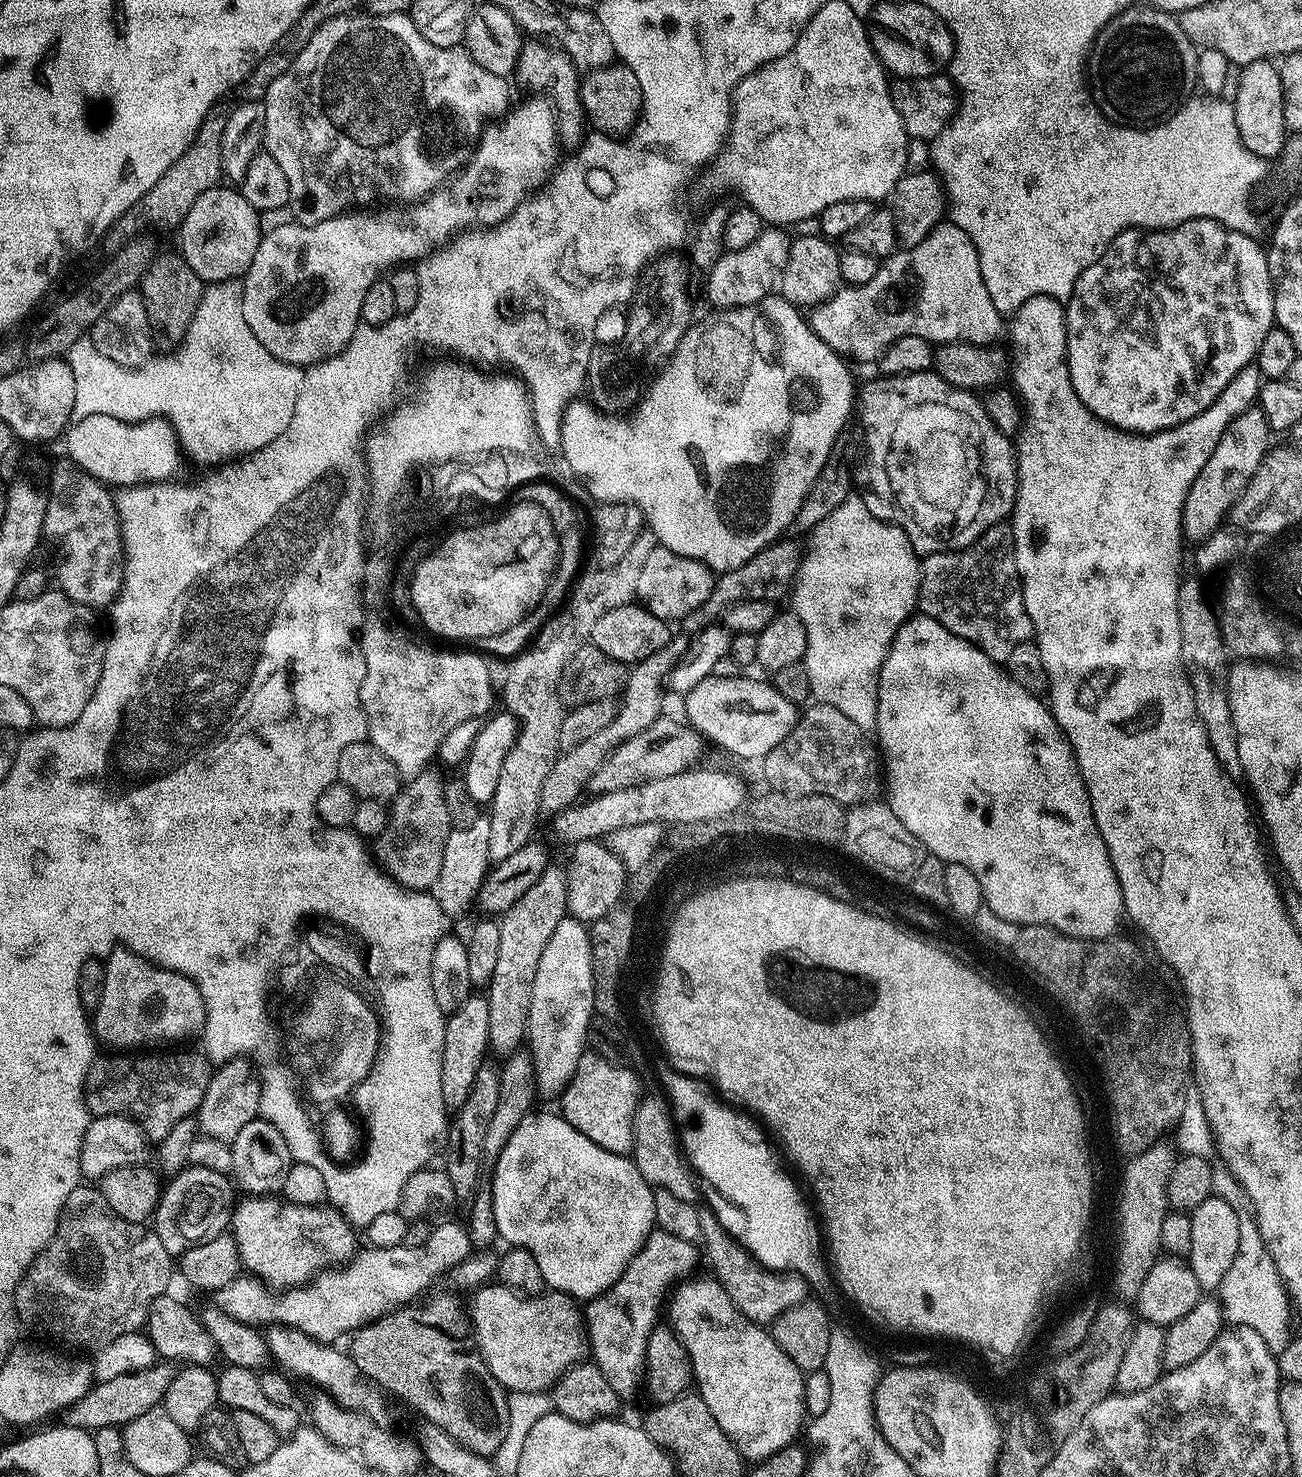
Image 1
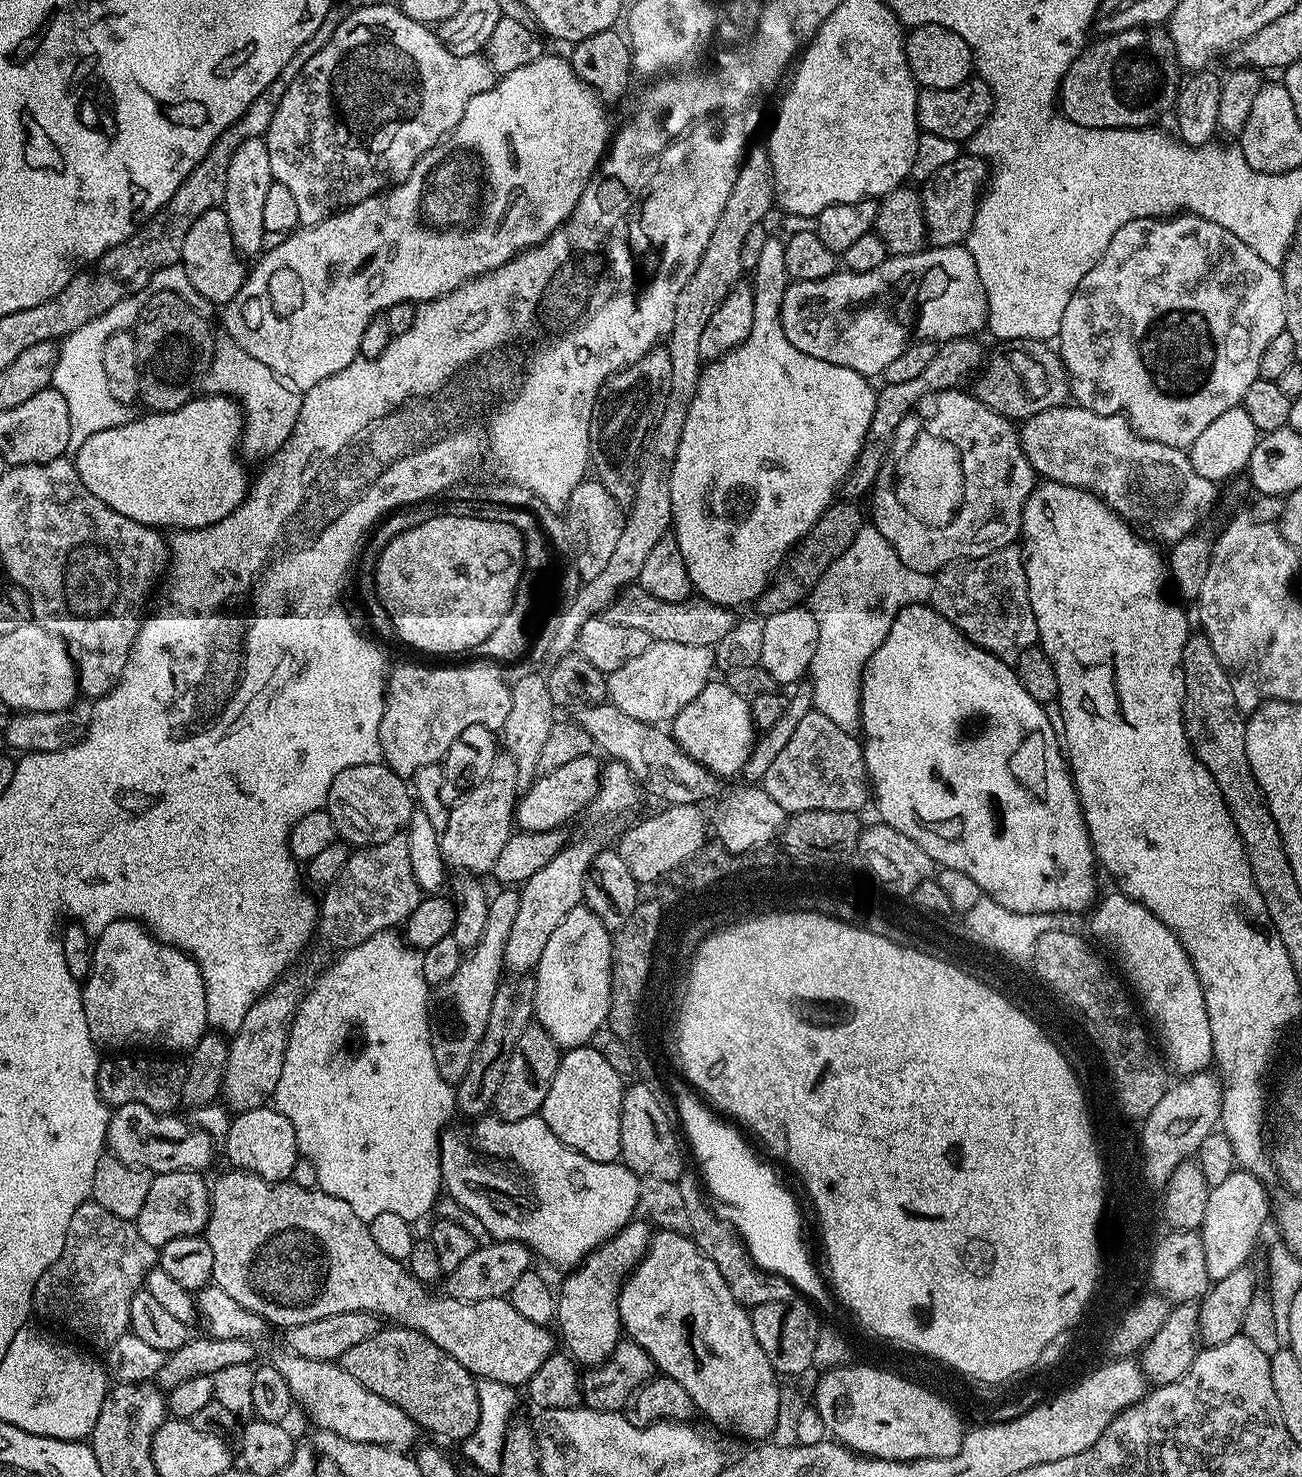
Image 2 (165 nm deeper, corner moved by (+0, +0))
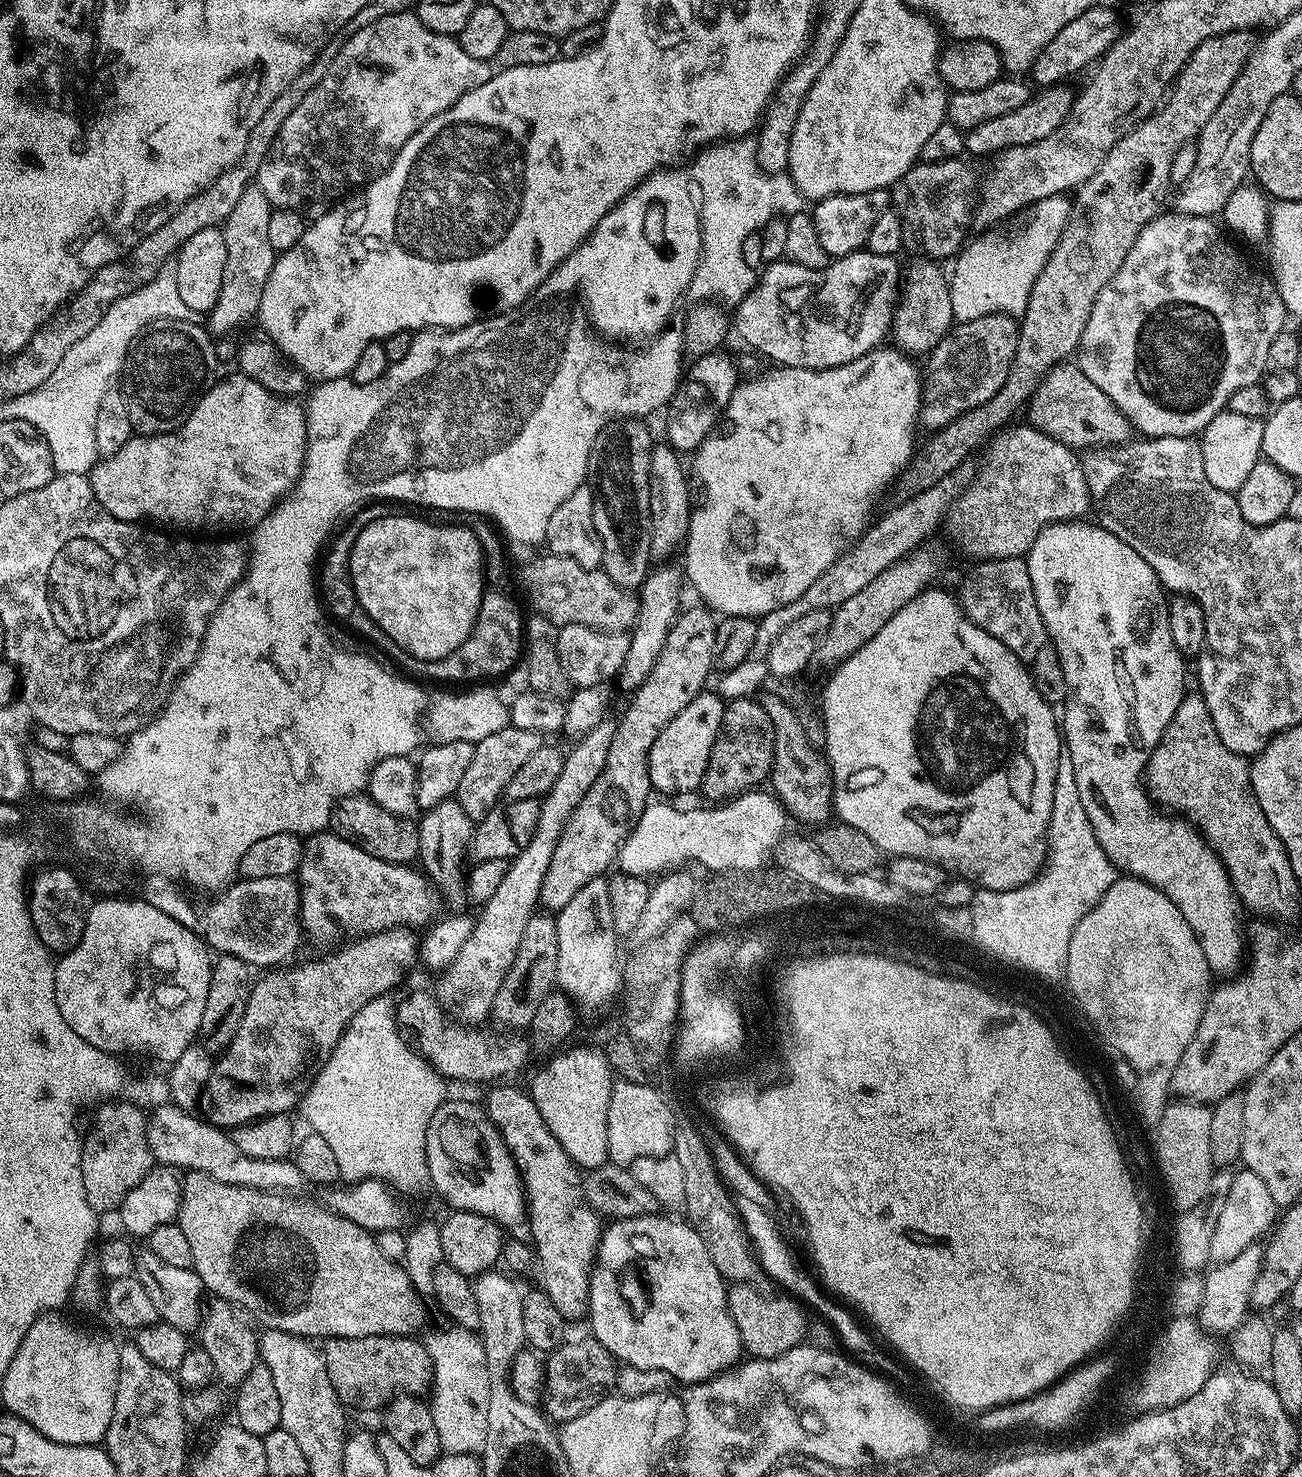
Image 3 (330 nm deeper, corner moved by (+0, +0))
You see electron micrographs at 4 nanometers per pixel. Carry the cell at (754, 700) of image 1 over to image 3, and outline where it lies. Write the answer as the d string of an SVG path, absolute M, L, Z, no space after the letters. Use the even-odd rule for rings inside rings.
M702 691L686 710L682 710L682 714L678 714L678 718L670 721L670 726L666 726L658 738L654 738L654 746L650 746L648 755L648 773L657 793L692 792L703 785L710 752L714 750L722 726L724 706L725 701L715 691Z

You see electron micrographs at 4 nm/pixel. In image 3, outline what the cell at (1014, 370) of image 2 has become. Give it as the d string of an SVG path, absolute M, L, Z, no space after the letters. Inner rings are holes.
M1065 362L1049 368L1028 401L1027 412L1027 423L1031 427L1073 450L1118 446L1134 432L1118 406L1114 406L1114 402L1110 402L1110 398L1106 398L1106 394L1102 394L1102 390L1098 390L1098 386L1094 386L1094 382L1086 378L1086 374L1082 374L1080 365L1076 362Z

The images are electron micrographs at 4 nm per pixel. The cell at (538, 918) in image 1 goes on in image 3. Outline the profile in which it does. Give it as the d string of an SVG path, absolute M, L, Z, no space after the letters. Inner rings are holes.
M707 607L692 608L689 612L681 611L676 617L675 624L666 634L666 642L662 646L659 658L654 662L654 670L650 670L648 677L640 688L631 693L632 701L624 712L624 717L616 724L616 733L610 742L610 754L606 754L606 766L598 780L586 794L570 818L564 824L558 844L554 846L554 854L550 854L550 866L546 866L546 878L542 878L539 907L544 910L562 909L578 890L582 889L591 879L603 877L609 871L608 867L617 863L620 847L632 832L632 825L638 822L645 808L650 803L654 789L648 773L648 755L650 746L654 746L654 738L670 726L670 721L678 718L698 693L705 691L708 675L713 675L712 659L714 658L714 634L718 623L717 617Z

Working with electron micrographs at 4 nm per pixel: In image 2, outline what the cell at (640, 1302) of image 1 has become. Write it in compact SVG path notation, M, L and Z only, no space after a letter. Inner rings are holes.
M633 1218L628 1225L614 1238L605 1240L585 1258L584 1263L571 1269L564 1280L564 1285L558 1288L556 1296L556 1319L555 1323L560 1324L560 1336L564 1339L563 1347L567 1355L571 1356L580 1366L599 1366L612 1357L612 1352L622 1339L622 1323L620 1320L621 1292L628 1276L643 1262L652 1245L654 1228L647 1219Z

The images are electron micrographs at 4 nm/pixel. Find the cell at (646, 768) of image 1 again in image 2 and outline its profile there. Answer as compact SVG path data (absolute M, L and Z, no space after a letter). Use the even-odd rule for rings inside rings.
M589 754L582 758L574 758L571 762L558 766L558 770L550 770L550 774L537 775L517 799L514 813L515 827L522 832L563 829L567 820L574 819L579 812L583 813L596 799L600 789L602 764L594 757L595 755Z

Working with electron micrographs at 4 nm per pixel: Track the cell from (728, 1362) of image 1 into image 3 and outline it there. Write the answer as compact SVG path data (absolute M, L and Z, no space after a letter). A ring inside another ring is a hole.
M653 1214L651 1216L639 1216L638 1218L626 1218L625 1220L613 1220L603 1231L600 1240L600 1249L596 1251L596 1266L592 1269L591 1294L589 1296L589 1308L587 1319L592 1320L591 1335L595 1336L610 1354L615 1356L621 1365L642 1370L666 1370L673 1381L681 1385L700 1384L703 1380L713 1380L719 1373L735 1369L741 1363L744 1343L740 1340L738 1326L734 1324L734 1318L728 1313L728 1288L726 1281L721 1276L718 1266L710 1258L710 1250L706 1250L706 1242L692 1225L683 1219L671 1220L668 1214Z

